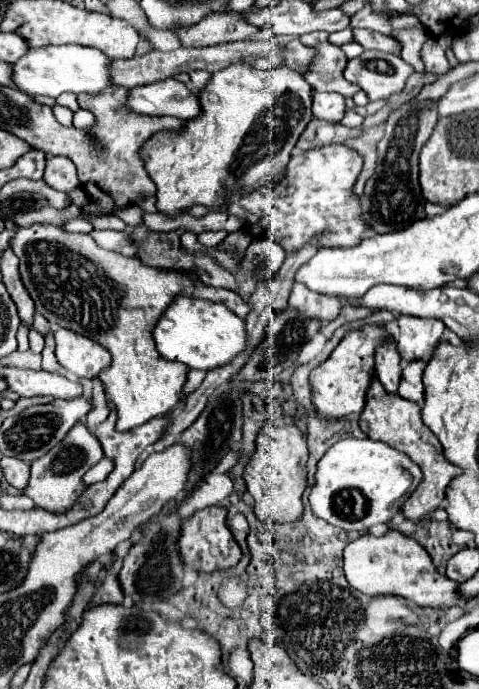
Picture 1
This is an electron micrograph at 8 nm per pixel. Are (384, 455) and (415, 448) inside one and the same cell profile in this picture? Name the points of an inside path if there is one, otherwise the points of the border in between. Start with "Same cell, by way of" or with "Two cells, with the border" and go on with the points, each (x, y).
Two cells, with the border (365, 437), (385, 442), (405, 452), (421, 469), (421, 484), (417, 490), (410, 494), (409, 500), (406, 500), (401, 516)

